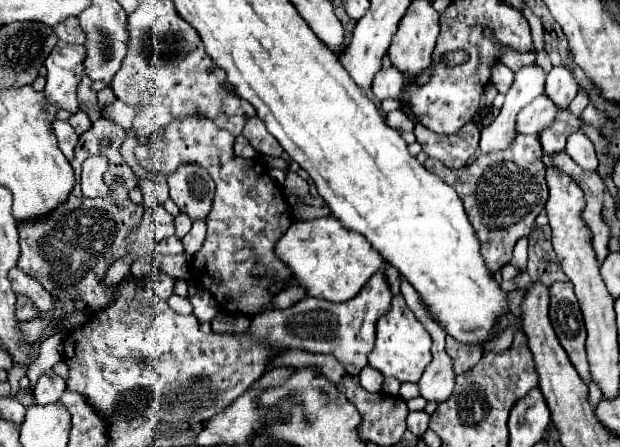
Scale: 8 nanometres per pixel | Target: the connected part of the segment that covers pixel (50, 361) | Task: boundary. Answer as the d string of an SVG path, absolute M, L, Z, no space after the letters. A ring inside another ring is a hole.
M56 333L52 337L48 337L42 345L40 345L40 355L36 365L32 365L32 369L28 369L28 379L30 379L30 387L28 391L34 391L40 375L44 375L48 369L52 369L58 361L62 359L62 335Z

